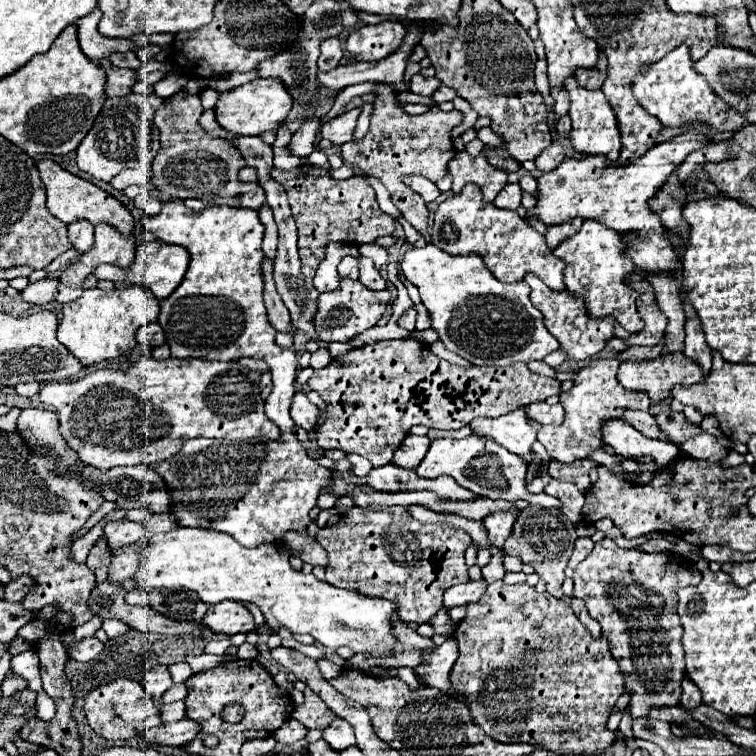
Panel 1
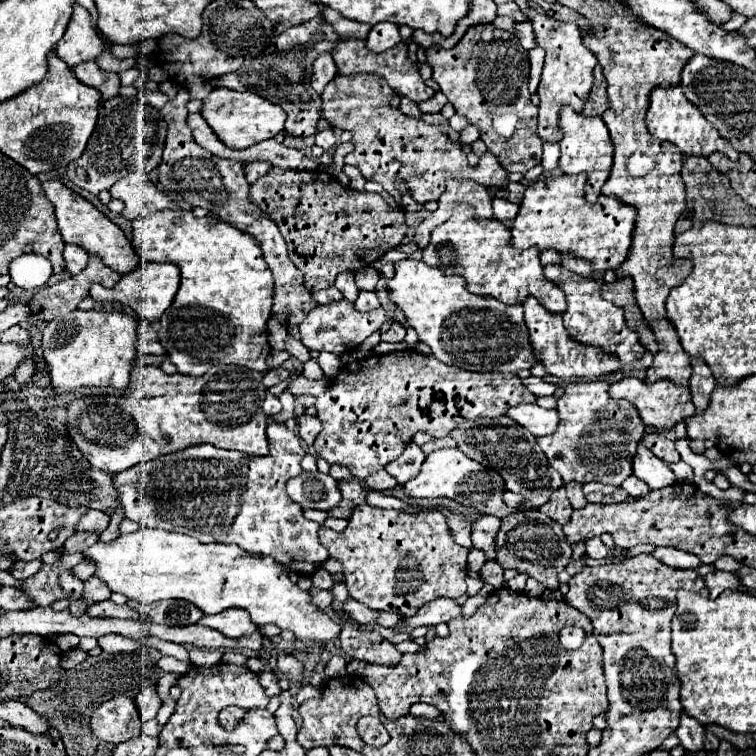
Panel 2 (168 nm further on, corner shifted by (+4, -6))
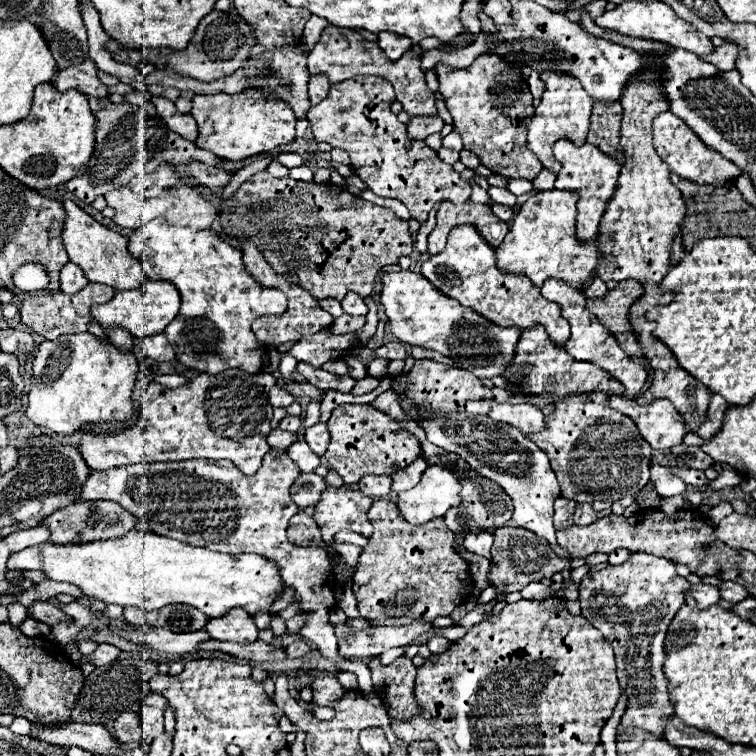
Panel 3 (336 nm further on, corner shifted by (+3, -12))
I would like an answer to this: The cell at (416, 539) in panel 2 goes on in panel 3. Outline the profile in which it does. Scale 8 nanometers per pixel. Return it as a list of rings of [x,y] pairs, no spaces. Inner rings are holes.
[[[376,500],[370,510],[370,520],[374,524],[374,534],[362,548],[358,568],[352,578],[352,590],[362,618],[370,620],[374,626],[402,626],[410,624],[414,618],[434,620],[438,616],[448,616],[458,604],[466,602],[466,598],[472,598],[474,580],[470,576],[468,562],[454,550],[454,534],[442,518],[434,518],[422,526],[412,526],[404,520],[394,502]]]

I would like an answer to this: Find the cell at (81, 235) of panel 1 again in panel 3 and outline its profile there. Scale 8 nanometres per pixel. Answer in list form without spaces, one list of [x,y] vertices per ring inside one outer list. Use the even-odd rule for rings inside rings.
[[[74,262],[64,264],[62,274],[60,274],[60,290],[64,294],[74,294],[74,292],[82,290],[86,284],[88,284],[88,278],[84,276],[80,266],[76,266]]]

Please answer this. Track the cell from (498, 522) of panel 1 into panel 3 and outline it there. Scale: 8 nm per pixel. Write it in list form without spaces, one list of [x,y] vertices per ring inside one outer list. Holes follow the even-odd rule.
[[[470,530],[464,538],[464,546],[474,552],[474,554],[480,554],[484,558],[490,558],[490,548],[492,548],[492,542],[494,542],[494,536],[492,532],[484,532],[484,530]]]

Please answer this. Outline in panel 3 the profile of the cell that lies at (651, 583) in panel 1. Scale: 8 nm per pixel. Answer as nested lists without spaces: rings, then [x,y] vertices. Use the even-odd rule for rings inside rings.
[[[634,554],[620,566],[606,566],[598,572],[588,572],[580,582],[582,614],[602,632],[616,656],[616,674],[622,694],[628,700],[624,716],[616,728],[622,734],[626,728],[646,728],[658,738],[664,738],[664,728],[674,716],[668,678],[662,670],[666,660],[664,640],[670,620],[684,604],[692,584],[676,574],[676,564],[652,554]]]

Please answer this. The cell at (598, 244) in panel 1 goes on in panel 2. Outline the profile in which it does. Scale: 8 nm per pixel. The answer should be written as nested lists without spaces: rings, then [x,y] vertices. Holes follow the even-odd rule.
[[[553,264],[545,266],[545,278],[549,282],[553,282],[555,286],[559,286],[567,296],[567,312],[563,314],[563,324],[565,324],[565,330],[569,332],[571,340],[581,342],[585,346],[603,348],[607,354],[617,356],[623,364],[629,364],[645,354],[645,348],[639,344],[639,336],[627,328],[623,310],[601,298],[599,288],[603,286],[603,282],[585,280],[585,278],[565,270],[563,266],[553,266]]]

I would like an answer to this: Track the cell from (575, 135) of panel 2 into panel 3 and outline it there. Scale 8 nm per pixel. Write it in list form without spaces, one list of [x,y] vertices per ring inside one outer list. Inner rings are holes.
[[[560,138],[554,144],[554,158],[562,164],[562,170],[558,172],[554,186],[558,190],[576,190],[578,192],[580,200],[578,200],[576,234],[580,236],[580,240],[588,240],[588,238],[592,238],[592,234],[596,234],[598,222],[600,222],[604,208],[606,208],[606,202],[616,188],[620,164],[612,156],[600,152],[600,148],[596,148],[590,142],[576,146],[572,140],[564,140],[564,138]]]

